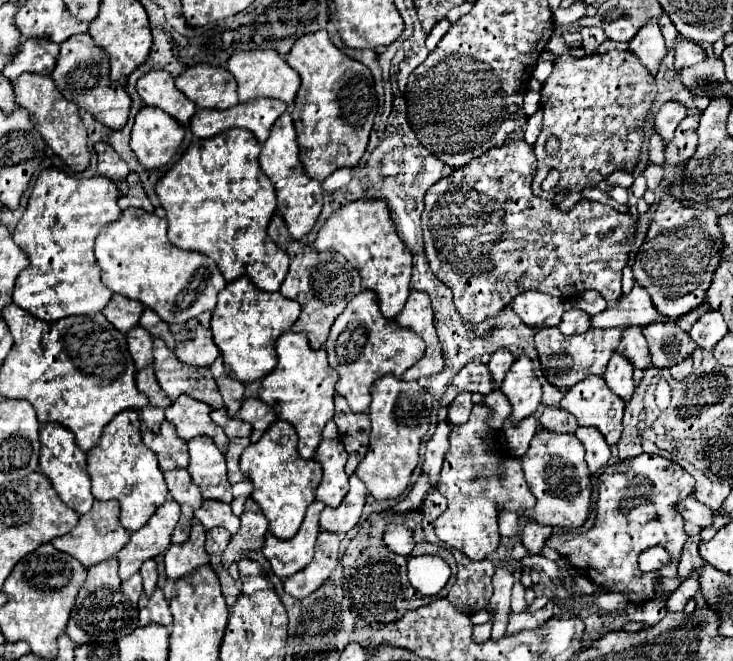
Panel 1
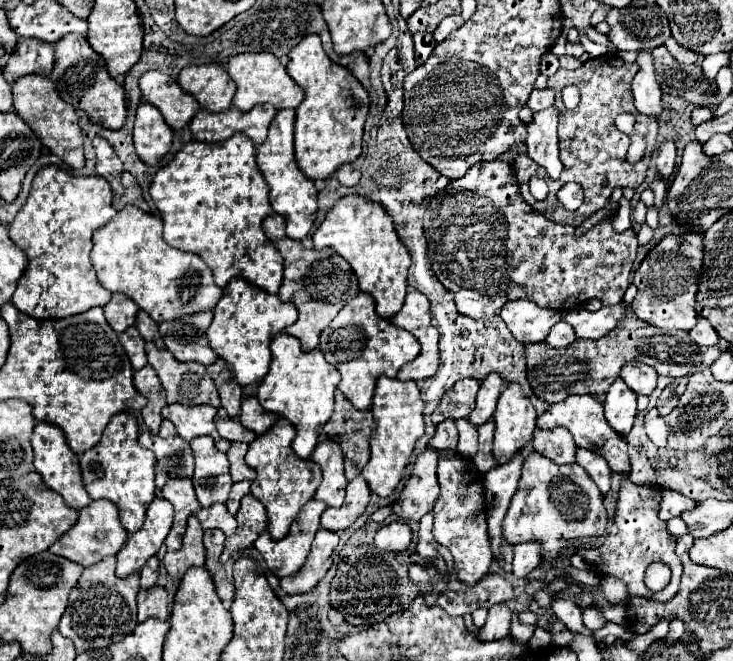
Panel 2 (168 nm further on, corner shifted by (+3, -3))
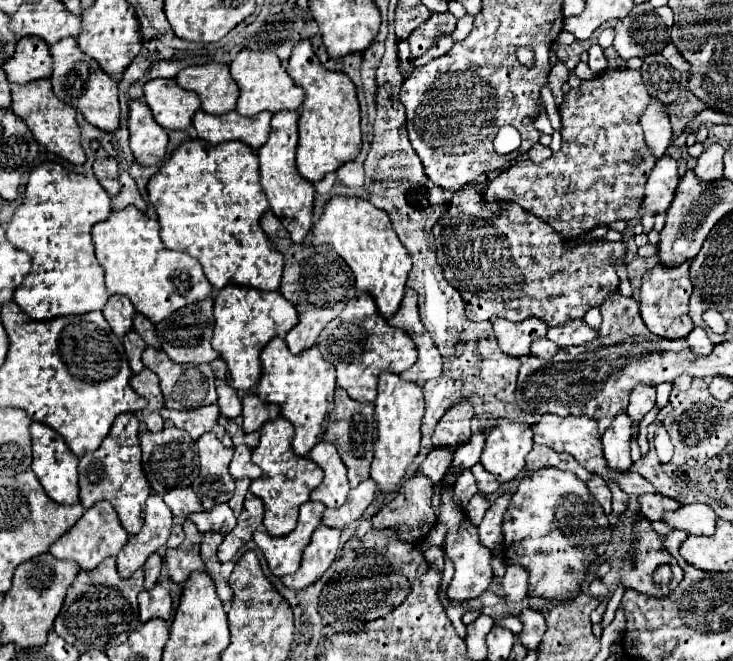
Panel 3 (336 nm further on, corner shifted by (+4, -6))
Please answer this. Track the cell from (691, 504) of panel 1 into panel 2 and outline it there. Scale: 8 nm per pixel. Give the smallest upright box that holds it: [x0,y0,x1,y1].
[659,491,695,521]

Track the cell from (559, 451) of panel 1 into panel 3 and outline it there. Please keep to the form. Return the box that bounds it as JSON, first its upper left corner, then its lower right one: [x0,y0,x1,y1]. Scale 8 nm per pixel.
[502,468,612,600]

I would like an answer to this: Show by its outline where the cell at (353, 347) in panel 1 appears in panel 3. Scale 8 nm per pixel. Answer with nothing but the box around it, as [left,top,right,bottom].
[316,292,418,402]

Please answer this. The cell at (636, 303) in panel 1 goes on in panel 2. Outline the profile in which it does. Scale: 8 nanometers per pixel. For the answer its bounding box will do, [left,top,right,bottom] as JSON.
[563,303,627,339]

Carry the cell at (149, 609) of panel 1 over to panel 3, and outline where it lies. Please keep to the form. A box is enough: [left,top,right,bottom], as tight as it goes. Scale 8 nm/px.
[138,584,172,622]

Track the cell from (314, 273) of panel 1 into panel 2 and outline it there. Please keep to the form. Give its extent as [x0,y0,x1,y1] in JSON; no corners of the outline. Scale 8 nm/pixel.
[263,213,359,351]

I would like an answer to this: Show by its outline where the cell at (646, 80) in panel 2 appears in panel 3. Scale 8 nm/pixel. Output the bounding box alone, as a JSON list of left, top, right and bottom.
[640,96,672,158]

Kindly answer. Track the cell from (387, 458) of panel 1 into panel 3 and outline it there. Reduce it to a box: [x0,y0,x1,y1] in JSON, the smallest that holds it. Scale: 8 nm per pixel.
[370,372,424,492]

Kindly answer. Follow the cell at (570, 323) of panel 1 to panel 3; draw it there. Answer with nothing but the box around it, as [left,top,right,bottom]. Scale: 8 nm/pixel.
[530,336,560,360]

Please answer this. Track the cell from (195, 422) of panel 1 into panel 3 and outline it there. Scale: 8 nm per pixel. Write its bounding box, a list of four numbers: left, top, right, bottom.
[160,404,232,448]

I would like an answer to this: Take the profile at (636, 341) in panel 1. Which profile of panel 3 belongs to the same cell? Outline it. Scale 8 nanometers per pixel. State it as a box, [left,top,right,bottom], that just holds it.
[626,384,656,434]

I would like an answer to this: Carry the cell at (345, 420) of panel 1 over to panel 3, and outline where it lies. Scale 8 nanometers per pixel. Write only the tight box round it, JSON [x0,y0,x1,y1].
[324,388,374,488]

